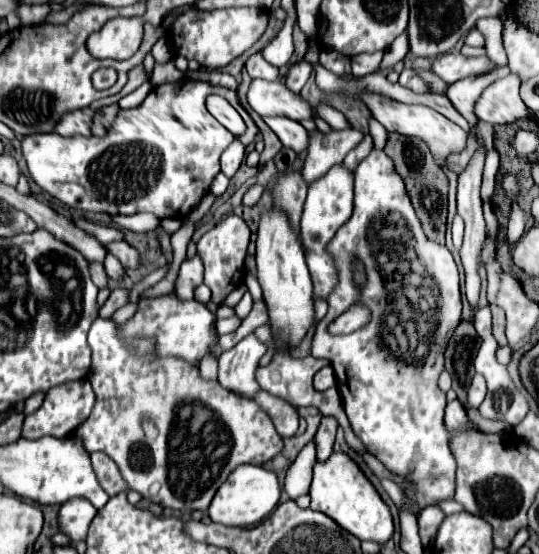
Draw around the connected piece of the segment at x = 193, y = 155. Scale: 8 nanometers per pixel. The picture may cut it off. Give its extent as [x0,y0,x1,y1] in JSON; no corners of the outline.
[23,78,259,218]

